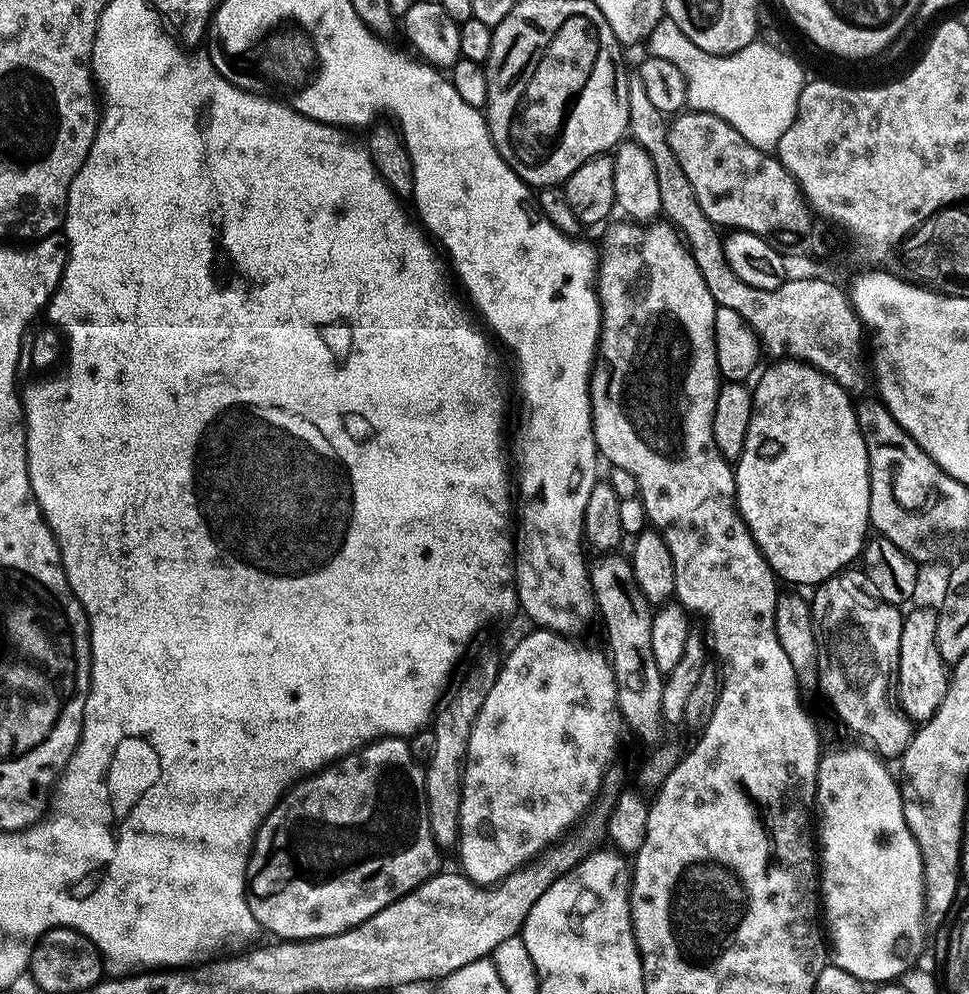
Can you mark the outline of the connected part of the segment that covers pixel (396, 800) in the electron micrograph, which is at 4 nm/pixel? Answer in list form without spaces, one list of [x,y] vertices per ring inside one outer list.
[[[385,738],[373,740],[372,743],[357,748],[349,756],[337,760],[335,764],[299,781],[280,797],[279,804],[272,809],[269,816],[260,824],[256,831],[256,838],[252,841],[252,855],[248,857],[248,905],[250,914],[254,914],[257,925],[268,932],[273,932],[273,937],[285,940],[317,940],[323,936],[342,934],[363,920],[370,919],[378,910],[390,906],[398,898],[408,892],[413,892],[420,884],[425,884],[429,878],[441,871],[441,849],[436,846],[436,839],[430,830],[430,814],[428,813],[428,799],[424,785],[425,769],[411,753],[409,741],[404,738]]]

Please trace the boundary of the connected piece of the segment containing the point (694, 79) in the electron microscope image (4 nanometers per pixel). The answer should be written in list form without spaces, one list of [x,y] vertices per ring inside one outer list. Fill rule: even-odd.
[[[661,18],[654,26],[646,47],[651,55],[666,58],[666,62],[674,62],[674,66],[682,70],[688,87],[689,109],[714,113],[734,126],[750,146],[779,149],[782,134],[796,121],[798,98],[806,83],[804,68],[792,57],[791,51],[779,52],[770,45],[753,42],[729,56],[712,56],[706,50],[698,50],[667,18]]]

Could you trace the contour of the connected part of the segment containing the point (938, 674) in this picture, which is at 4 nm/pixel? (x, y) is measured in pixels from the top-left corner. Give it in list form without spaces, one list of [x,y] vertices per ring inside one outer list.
[[[916,608],[904,616],[902,642],[898,654],[898,698],[900,708],[913,722],[925,722],[942,704],[946,697],[950,672],[944,663],[942,654],[938,654],[938,618],[937,609]]]

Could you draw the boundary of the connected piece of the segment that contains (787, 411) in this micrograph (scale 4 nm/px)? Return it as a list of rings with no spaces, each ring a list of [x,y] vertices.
[[[780,358],[764,373],[759,373],[760,381],[752,388],[752,417],[750,426],[746,430],[746,442],[742,446],[742,454],[735,461],[736,474],[736,507],[740,509],[740,516],[744,525],[750,530],[760,553],[766,558],[781,581],[789,580],[792,584],[809,584],[815,586],[823,584],[837,572],[845,571],[852,559],[859,557],[864,551],[866,537],[870,532],[868,511],[870,510],[870,478],[868,477],[868,455],[866,442],[862,438],[862,430],[858,426],[858,418],[854,407],[853,397],[843,388],[837,380],[830,379],[825,372],[820,372],[810,364],[793,358]]]

